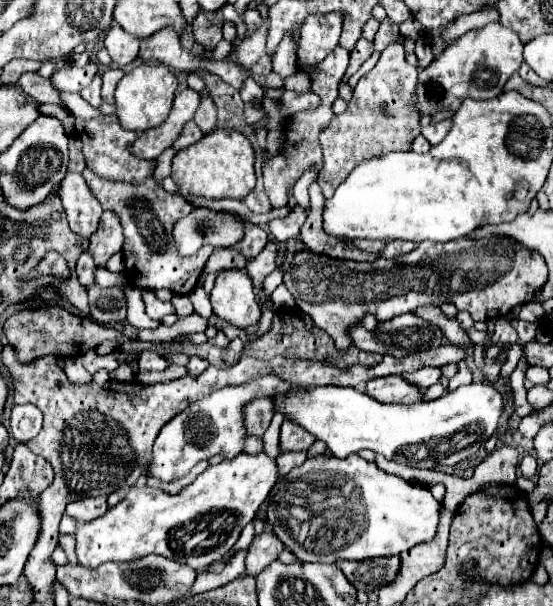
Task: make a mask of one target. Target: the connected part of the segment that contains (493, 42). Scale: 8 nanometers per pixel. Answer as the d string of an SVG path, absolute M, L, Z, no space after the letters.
M500 22L472 30L438 54L428 68L420 70L416 84L416 110L420 116L432 116L444 108L456 112L466 98L496 98L506 80L518 72L520 64L522 42L514 30L502 26Z

